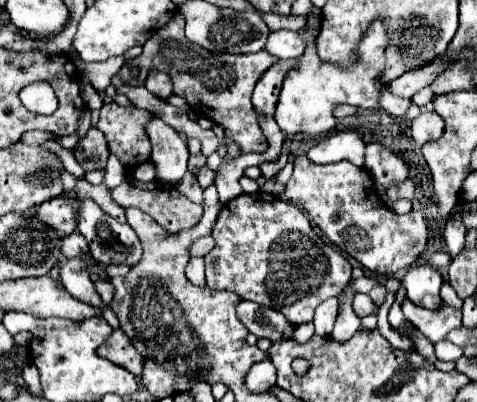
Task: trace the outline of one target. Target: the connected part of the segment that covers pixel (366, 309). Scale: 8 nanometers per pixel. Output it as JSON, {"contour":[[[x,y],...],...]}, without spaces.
{"contour":[[[356,293],[354,301],[352,301],[352,307],[354,307],[358,317],[366,317],[366,315],[376,315],[378,313],[378,309],[372,303],[372,299],[368,295],[362,295],[362,293]]]}

